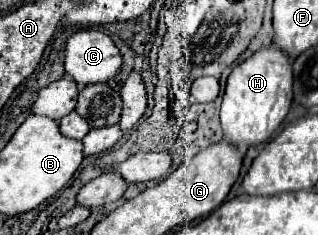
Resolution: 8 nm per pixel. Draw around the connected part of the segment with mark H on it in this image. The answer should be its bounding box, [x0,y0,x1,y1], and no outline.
[220,43,292,147]

